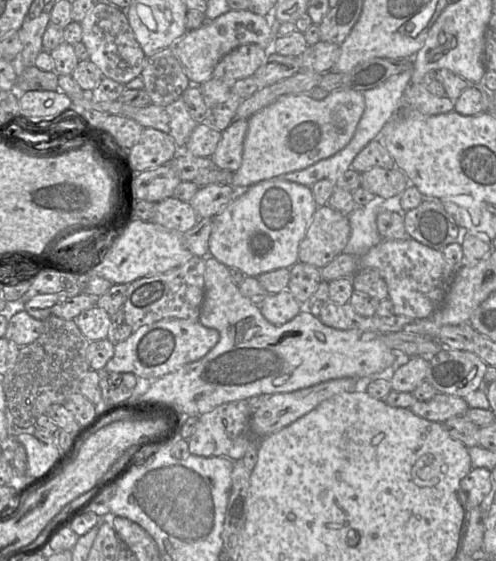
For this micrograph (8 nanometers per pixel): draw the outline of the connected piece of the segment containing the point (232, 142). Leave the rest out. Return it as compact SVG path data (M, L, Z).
M235 119L221 134L221 140L211 157L214 166L235 173L242 164L243 144L248 120Z

